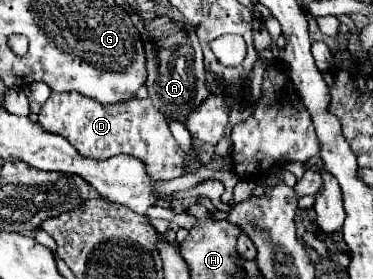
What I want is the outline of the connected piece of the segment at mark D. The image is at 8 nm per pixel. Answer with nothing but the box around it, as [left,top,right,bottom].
[38,92,190,180]

